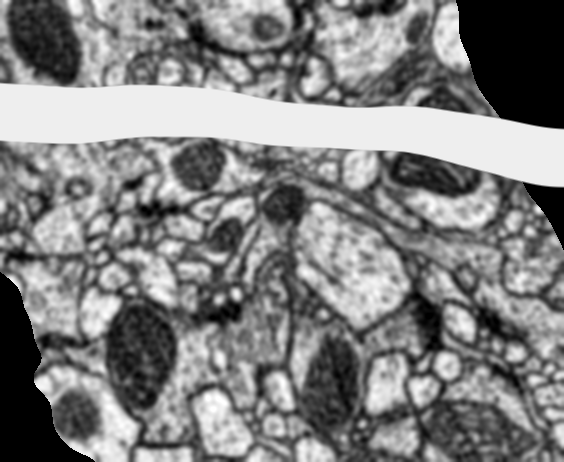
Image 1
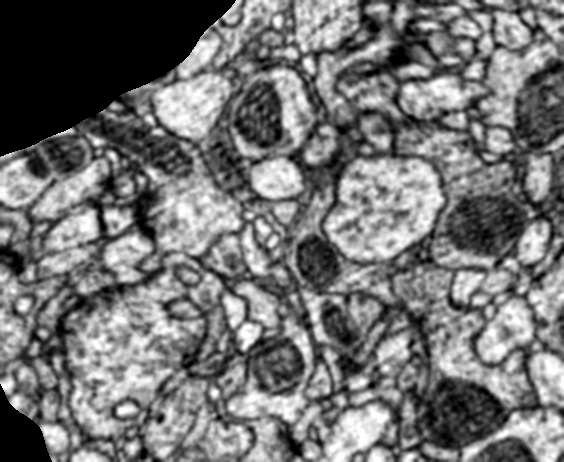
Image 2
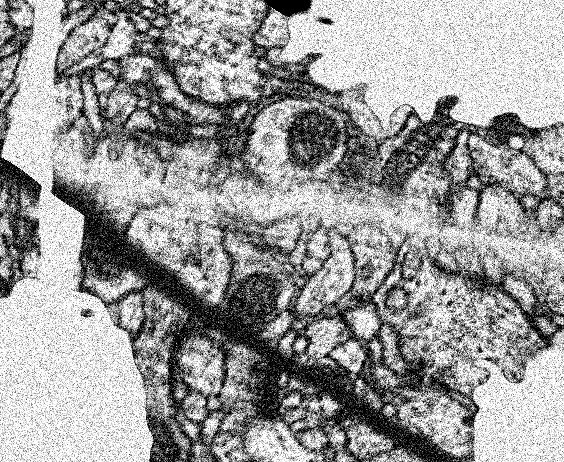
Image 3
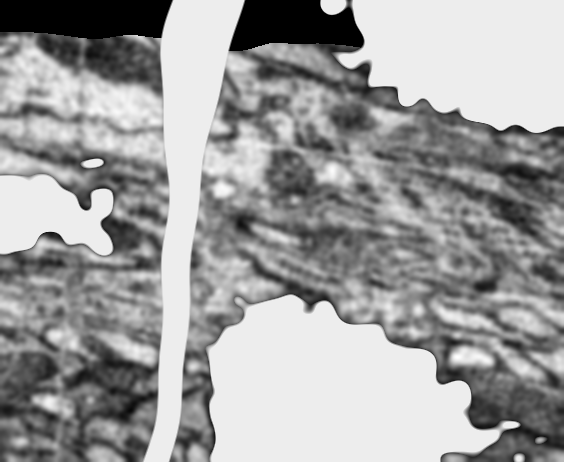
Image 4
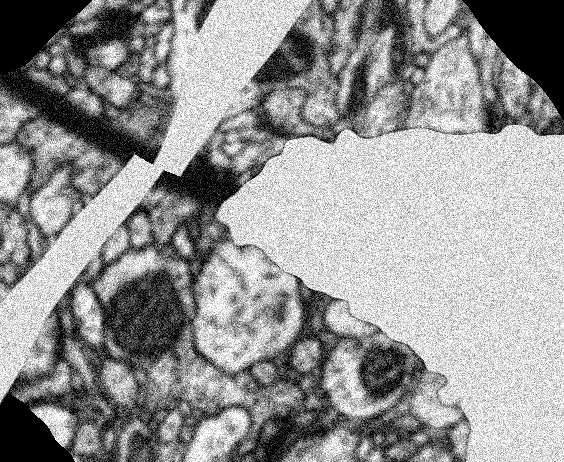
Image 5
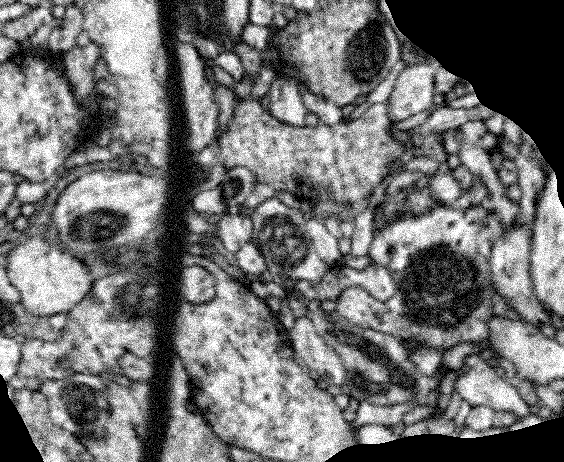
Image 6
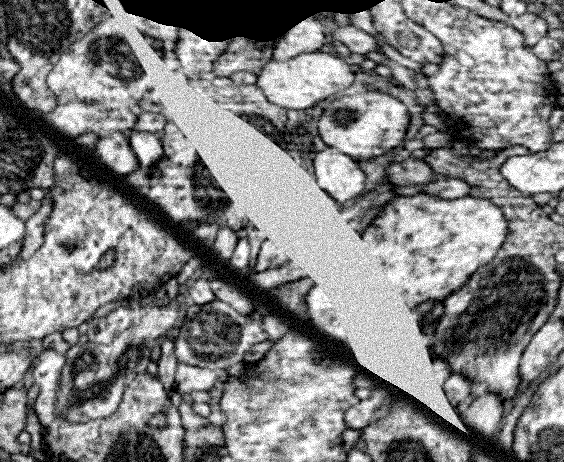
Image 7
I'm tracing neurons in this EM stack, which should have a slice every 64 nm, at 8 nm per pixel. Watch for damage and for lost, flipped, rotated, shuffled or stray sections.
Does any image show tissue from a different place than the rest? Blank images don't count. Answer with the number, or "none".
4

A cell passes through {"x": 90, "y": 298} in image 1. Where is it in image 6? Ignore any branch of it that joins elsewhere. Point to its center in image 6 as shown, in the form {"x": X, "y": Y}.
{"x": 410, "y": 97}

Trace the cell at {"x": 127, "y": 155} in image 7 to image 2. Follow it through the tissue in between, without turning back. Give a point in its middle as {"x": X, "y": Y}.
{"x": 79, "y": 227}

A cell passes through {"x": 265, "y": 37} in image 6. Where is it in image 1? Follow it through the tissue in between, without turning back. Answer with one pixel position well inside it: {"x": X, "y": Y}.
{"x": 279, "y": 392}

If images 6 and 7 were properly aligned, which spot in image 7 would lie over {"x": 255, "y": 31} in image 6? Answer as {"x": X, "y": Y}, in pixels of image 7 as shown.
{"x": 446, "y": 375}

